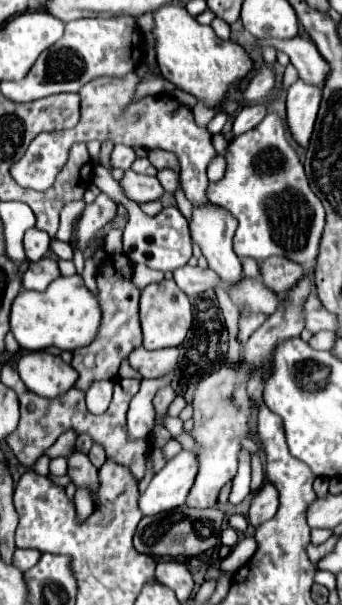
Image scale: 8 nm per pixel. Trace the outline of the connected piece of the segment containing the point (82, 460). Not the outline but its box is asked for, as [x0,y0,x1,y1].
[68,449,98,493]

